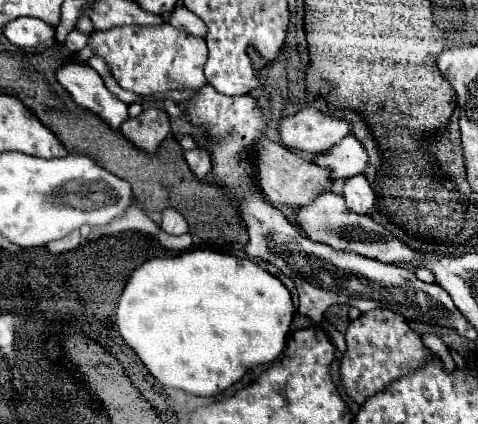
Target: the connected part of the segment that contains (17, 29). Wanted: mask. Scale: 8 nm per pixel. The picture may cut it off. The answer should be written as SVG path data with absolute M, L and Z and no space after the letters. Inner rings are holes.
M17 18L3 26L3 36L15 46L55 46L55 30L39 18Z

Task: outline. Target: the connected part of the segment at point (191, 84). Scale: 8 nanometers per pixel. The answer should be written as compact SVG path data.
M171 24L159 26L117 26L107 32L93 32L89 46L97 56L103 56L115 82L133 94L153 96L159 94L159 86L167 90L199 89L207 84L203 66L207 60L207 44L201 36L193 36Z

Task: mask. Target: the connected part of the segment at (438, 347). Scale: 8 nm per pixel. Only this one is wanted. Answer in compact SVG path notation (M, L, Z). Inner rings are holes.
M423 334L421 340L423 340L423 346L425 346L427 350L431 350L433 354L439 354L439 358L445 362L445 366L451 366L451 368L447 368L447 370L455 370L455 362L453 362L453 358L451 358L445 342L443 342L439 336L435 336L435 334Z

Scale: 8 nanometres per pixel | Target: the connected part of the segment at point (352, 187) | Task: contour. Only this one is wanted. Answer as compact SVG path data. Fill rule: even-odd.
M351 176L343 186L343 198L347 208L357 214L367 214L375 204L375 194L365 176Z

